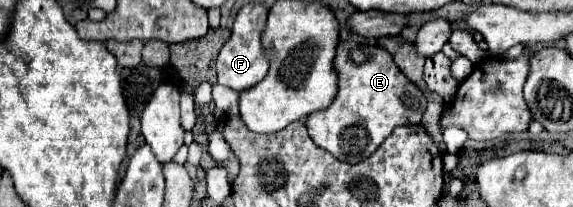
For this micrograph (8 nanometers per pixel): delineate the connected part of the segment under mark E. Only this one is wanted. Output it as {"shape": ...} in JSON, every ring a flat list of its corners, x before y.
{"shape":[[344,41,336,47,332,65,338,75,338,93,330,107,306,117,306,129,312,141,330,151,336,159,358,163,370,157,396,127,422,121,426,97,398,69,386,49,378,45,360,45,358,49,358,43]]}

